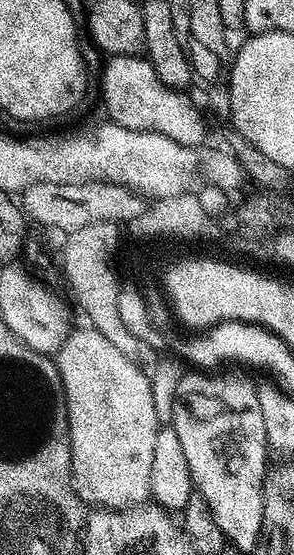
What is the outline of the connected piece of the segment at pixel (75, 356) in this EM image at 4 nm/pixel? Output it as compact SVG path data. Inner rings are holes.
M84 327L85 329L74 328L70 332L69 337L60 349L55 354L55 364L59 375L61 376L61 391L63 400L67 407L67 415L69 416L69 432L67 434L69 439L69 449L73 452L73 487L81 497L82 501L88 501L94 507L104 507L107 509L122 510L126 507L132 507L148 502L150 500L151 483L151 461L155 459L155 441L159 430L159 422L155 415L155 399L151 399L151 387L149 386L149 378L146 370L136 365L126 355L118 350L110 342L105 339L99 331L92 327Z

